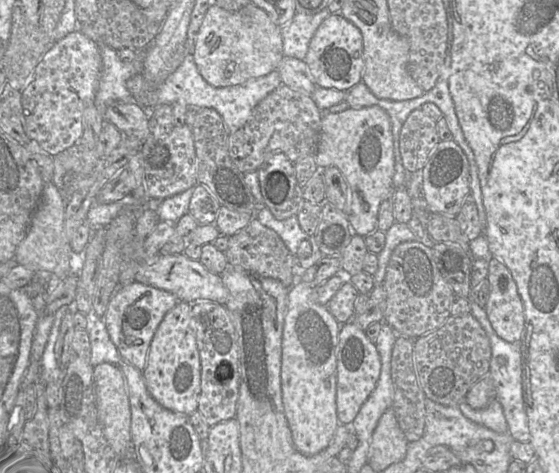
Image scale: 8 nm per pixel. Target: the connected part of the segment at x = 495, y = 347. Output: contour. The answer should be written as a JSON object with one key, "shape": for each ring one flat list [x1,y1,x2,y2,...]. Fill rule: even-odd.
{"shape":[[469,300,469,302,471,314,479,322,489,339,491,348,489,373,495,386,496,399,501,403,503,408,503,412,508,424,508,433,511,434,516,441,529,443,531,435,523,399,524,374,522,371,523,367,519,343,509,343,501,339,494,331,485,309,479,306,473,300]]}

